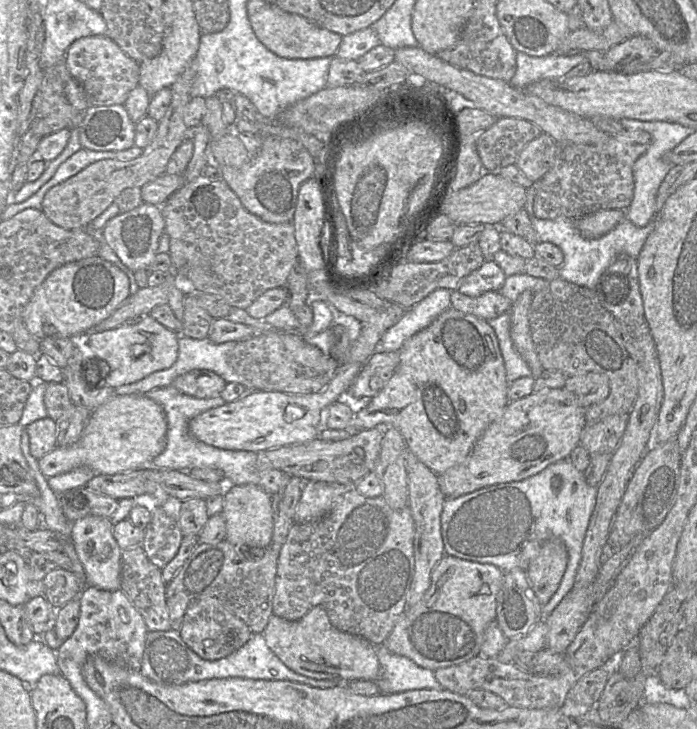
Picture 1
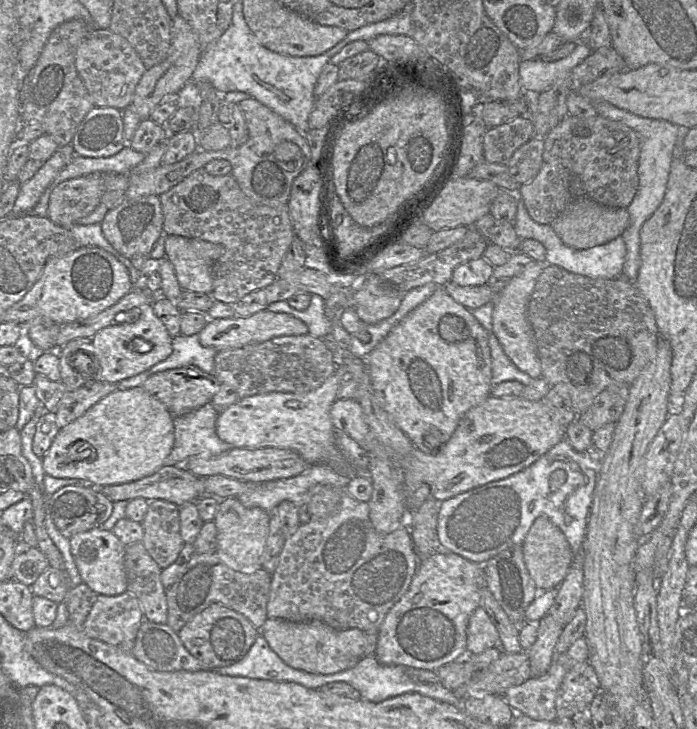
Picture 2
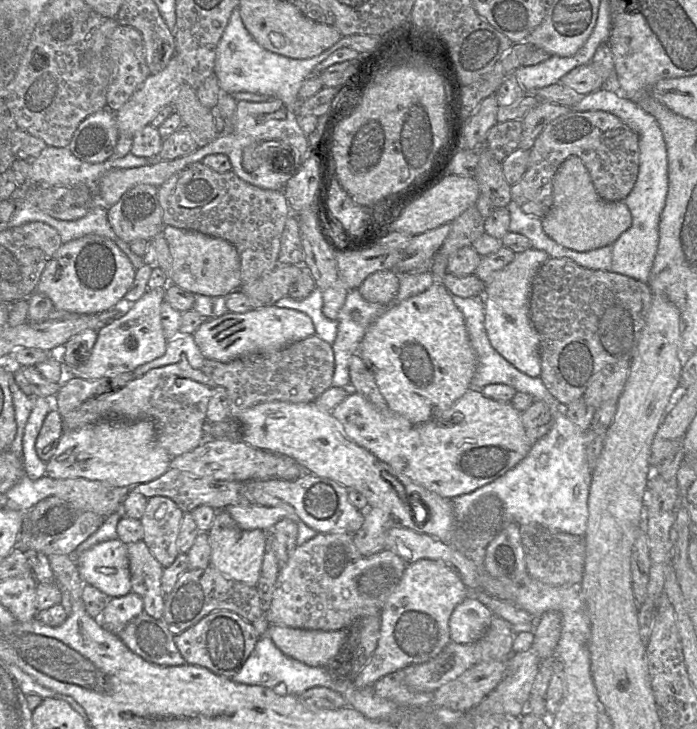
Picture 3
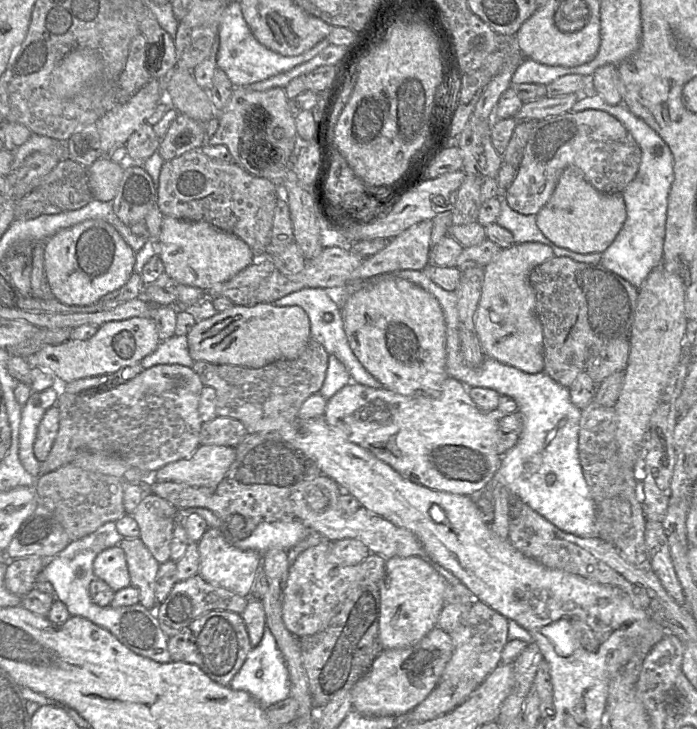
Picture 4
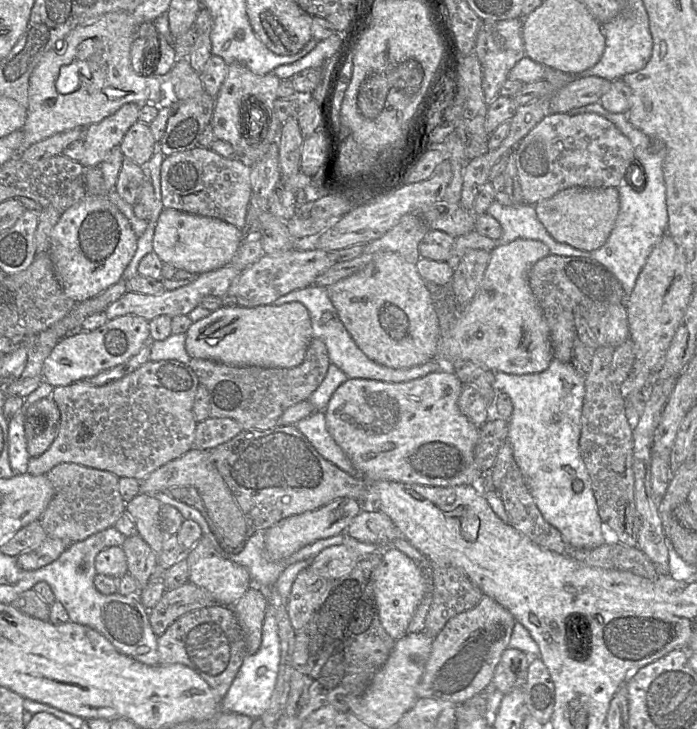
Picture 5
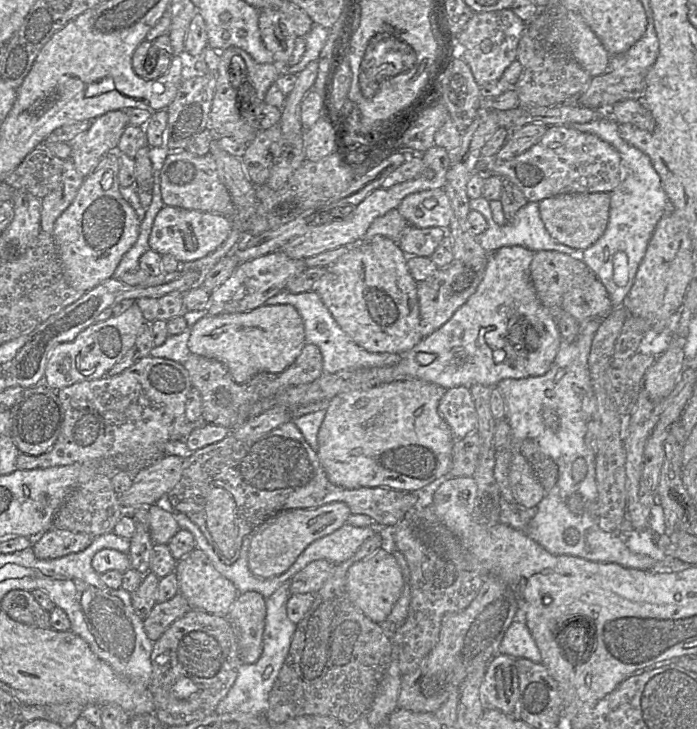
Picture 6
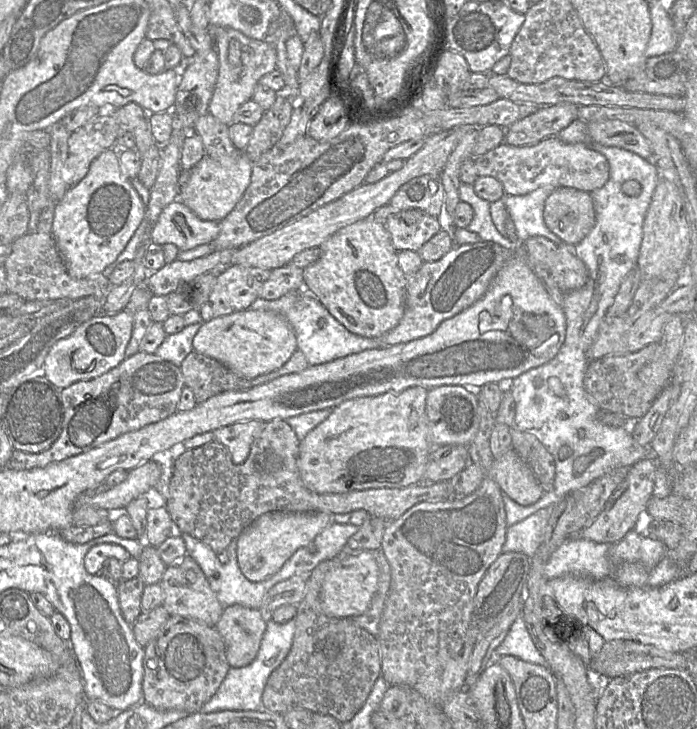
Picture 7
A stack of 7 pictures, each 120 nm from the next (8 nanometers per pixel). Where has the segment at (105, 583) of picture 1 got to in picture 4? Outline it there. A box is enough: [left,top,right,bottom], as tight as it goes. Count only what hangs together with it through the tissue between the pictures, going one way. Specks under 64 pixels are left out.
[93,545,131,592]

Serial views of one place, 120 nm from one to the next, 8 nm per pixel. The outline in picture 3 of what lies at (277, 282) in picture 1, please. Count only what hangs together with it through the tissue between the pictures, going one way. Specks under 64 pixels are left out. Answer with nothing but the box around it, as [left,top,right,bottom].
[157,161,290,285]

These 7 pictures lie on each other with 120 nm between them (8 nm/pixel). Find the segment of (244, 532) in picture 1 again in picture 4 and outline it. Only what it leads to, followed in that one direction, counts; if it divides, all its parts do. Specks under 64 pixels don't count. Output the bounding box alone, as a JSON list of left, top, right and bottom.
[197,528,263,597]

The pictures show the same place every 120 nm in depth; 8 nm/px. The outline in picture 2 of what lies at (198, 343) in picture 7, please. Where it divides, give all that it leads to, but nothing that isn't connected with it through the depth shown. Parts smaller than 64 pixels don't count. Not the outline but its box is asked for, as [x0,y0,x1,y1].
[198,309,308,351]

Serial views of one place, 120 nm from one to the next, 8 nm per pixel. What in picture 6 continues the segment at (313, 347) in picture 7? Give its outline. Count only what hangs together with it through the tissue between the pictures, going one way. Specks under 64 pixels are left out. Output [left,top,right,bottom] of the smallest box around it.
[264,290,401,373]

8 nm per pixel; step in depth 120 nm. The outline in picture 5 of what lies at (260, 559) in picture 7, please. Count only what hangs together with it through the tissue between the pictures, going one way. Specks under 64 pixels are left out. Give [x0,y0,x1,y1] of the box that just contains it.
[264,498,362,562]

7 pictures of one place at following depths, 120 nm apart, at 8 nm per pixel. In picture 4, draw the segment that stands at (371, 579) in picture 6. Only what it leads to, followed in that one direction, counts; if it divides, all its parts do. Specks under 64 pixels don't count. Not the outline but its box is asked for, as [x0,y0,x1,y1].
[379,557,447,650]

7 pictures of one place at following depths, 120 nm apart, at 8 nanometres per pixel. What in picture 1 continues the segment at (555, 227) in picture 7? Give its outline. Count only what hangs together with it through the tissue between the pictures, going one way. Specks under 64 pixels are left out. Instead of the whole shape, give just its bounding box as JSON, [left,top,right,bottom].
[574,210,626,239]

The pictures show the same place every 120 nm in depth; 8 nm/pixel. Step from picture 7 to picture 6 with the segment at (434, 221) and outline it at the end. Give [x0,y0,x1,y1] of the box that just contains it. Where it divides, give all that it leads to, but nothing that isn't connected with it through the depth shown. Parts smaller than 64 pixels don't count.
[398,224,448,257]

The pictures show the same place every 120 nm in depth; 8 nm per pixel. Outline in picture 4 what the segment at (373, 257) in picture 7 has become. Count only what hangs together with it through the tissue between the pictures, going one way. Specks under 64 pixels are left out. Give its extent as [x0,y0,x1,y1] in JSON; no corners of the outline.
[341,273,446,396]

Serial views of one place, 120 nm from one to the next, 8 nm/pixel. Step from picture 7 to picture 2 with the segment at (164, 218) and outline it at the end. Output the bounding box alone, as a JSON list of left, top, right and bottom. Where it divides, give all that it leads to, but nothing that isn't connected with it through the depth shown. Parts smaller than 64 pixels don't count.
[166,235,223,294]

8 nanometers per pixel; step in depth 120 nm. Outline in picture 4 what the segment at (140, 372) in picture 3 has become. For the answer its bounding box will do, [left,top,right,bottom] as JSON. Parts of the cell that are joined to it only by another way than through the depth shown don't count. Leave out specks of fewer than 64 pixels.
[140,335,194,369]

